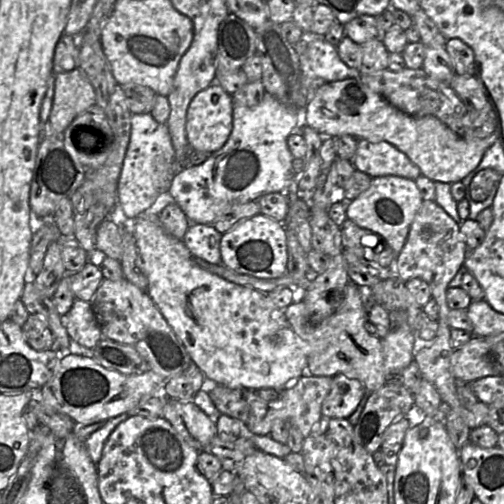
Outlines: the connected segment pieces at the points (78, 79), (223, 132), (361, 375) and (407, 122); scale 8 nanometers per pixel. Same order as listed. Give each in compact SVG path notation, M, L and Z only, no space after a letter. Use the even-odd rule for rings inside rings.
M80 68L57 73L53 105L48 120L50 134L62 135L78 115L95 104L95 90Z
M217 82L199 91L191 100L186 114L185 133L190 148L207 153L220 149L233 129L233 107L232 96Z
M349 281L344 287L344 300L341 307L331 316L322 320L319 324L311 324L304 317L304 303L291 303L284 309L284 314L294 332L302 339L307 340L311 346L311 353L307 360L307 373L312 376L334 377L343 374L352 379L358 379L365 387L367 392L379 389L387 379L388 375L385 368L383 348L381 339L370 334L365 328L364 295L366 291L360 288L353 281Z
M359 78L327 82L315 90L305 110L305 124L322 136L352 135L371 142L386 141L403 152L433 182L454 183L464 179L480 163L486 150L498 140L497 133L483 139L465 139L432 115L414 117L391 105Z

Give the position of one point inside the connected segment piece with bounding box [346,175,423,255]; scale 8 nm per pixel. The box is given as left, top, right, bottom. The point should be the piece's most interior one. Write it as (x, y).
(388, 207)

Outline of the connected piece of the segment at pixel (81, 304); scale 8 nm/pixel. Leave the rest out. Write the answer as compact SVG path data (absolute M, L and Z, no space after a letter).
M75 299L71 309L63 317L67 333L76 343L91 349L102 338L100 327L89 302Z

